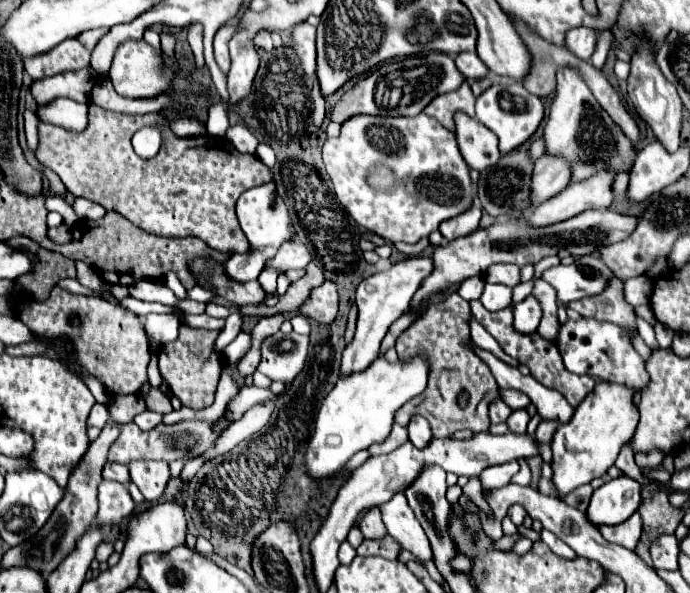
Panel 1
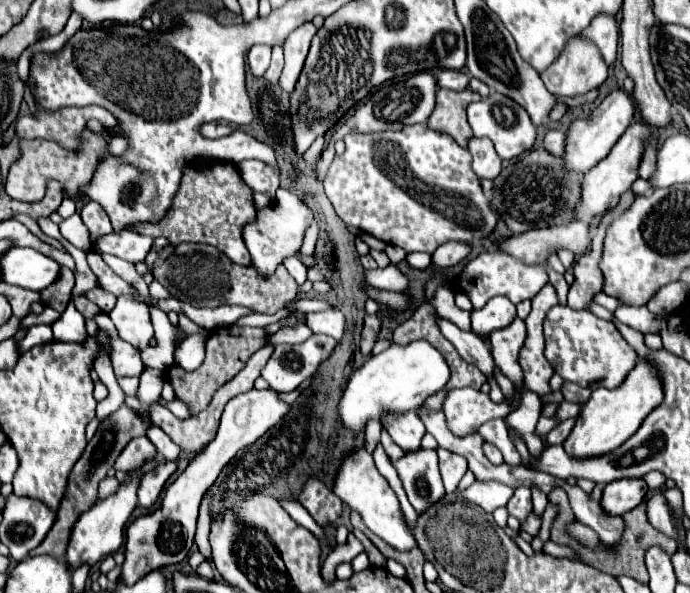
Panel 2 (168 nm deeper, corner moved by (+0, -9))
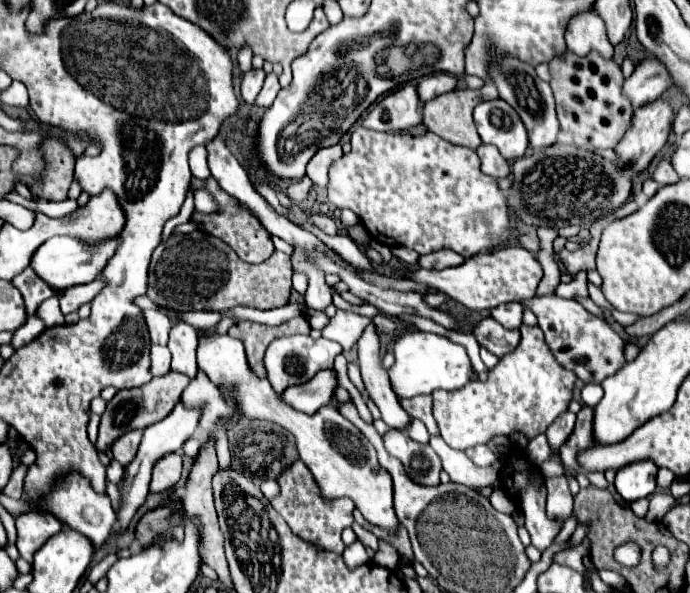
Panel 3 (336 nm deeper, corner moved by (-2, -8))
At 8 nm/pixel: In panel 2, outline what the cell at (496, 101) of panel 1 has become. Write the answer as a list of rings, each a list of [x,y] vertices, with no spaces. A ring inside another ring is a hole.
[[[494,90],[490,92],[488,98],[468,106],[468,122],[474,130],[474,136],[486,136],[494,142],[494,148],[502,160],[512,160],[512,158],[528,152],[536,142],[536,130],[538,128],[530,120],[528,112],[512,98],[508,98],[500,92],[494,92]]]

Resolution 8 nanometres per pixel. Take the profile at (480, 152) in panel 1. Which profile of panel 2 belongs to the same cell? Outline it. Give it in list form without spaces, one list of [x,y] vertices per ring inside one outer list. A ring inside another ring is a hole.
[[[470,138],[468,150],[472,154],[472,170],[478,178],[494,180],[502,170],[502,160],[488,138]]]

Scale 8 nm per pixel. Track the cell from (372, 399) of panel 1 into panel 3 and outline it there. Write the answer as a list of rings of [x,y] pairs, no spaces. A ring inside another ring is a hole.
[[[410,331],[404,333],[394,343],[394,367],[388,369],[388,377],[392,381],[392,389],[398,397],[416,397],[422,393],[432,393],[436,389],[460,389],[464,387],[472,375],[474,367],[470,363],[470,357],[466,349],[448,337],[436,335],[436,333],[422,333],[422,331]]]

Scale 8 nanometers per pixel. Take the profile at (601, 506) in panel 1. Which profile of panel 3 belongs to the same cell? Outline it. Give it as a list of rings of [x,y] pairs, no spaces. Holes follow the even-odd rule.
[[[646,459],[646,461],[630,463],[616,473],[616,481],[614,481],[616,491],[628,503],[648,497],[656,491],[656,473],[658,467],[654,465],[654,461]]]

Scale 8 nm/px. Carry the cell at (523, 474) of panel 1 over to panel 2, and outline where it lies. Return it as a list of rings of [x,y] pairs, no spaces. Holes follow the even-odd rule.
[[[474,482],[470,488],[460,492],[460,496],[472,504],[480,504],[488,512],[494,512],[496,508],[508,504],[514,496],[514,488],[500,482]]]

